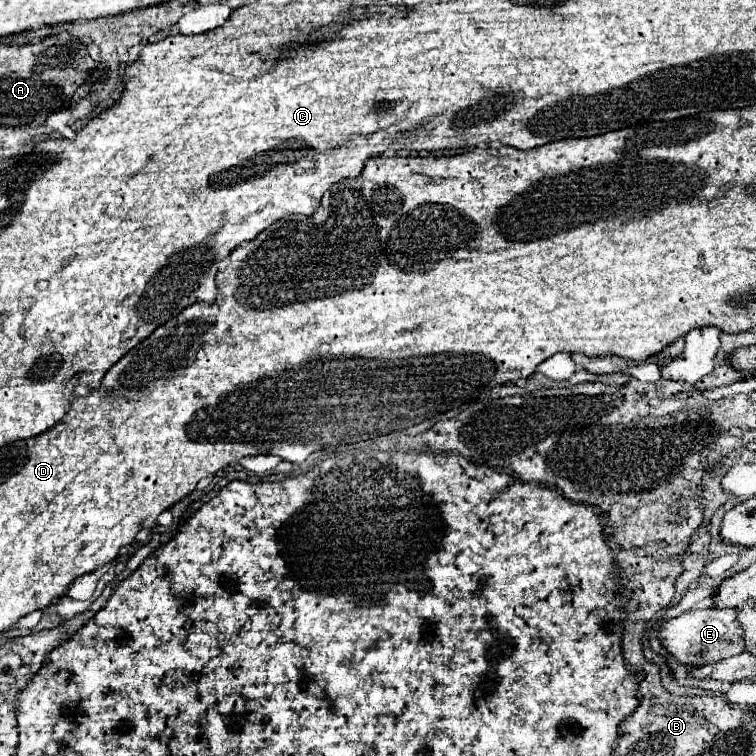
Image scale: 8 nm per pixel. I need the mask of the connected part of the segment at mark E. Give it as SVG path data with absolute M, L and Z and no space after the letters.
M692 609L680 617L666 621L658 633L662 645L682 663L692 667L702 667L710 661L720 661L744 651L744 629L738 621L738 609Z

